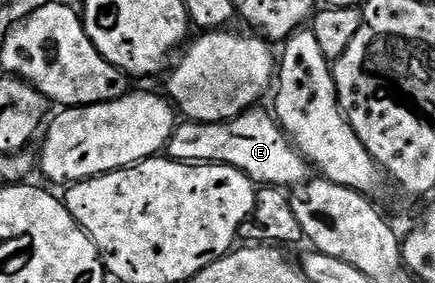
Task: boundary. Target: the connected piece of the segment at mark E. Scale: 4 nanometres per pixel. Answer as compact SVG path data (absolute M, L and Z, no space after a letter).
M260 109L247 110L225 122L181 121L168 141L167 157L176 162L238 168L260 186L295 188L309 181L308 162L289 142L275 117Z

